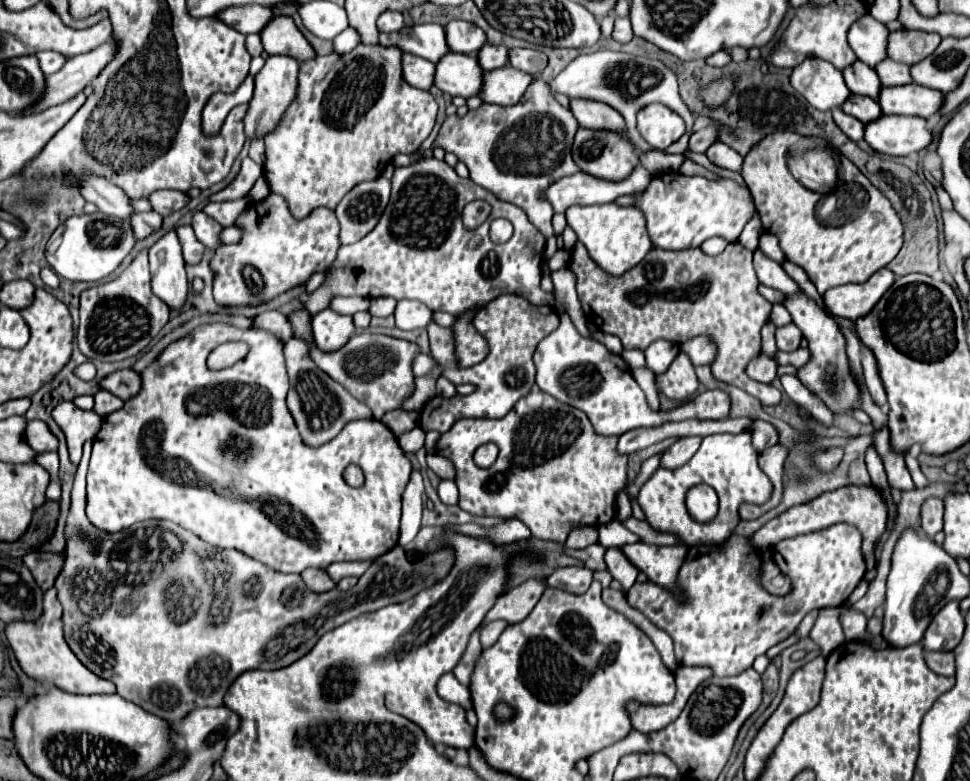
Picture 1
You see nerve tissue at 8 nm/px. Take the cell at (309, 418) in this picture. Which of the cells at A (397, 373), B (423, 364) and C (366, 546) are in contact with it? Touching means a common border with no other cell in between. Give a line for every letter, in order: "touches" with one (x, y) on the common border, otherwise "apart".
A: touches (339, 383)
B: apart
C: touches (293, 416)

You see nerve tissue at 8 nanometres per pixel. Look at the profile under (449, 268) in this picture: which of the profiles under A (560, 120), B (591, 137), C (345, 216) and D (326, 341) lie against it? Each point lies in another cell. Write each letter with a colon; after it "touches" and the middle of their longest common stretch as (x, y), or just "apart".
A: touches (511, 203)
B: apart
C: touches (378, 221)
D: touches (319, 311)

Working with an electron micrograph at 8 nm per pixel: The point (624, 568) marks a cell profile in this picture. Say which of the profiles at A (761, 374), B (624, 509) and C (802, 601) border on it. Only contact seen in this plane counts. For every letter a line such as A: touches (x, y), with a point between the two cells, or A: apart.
A: apart
B: apart
C: touches (630, 587)

